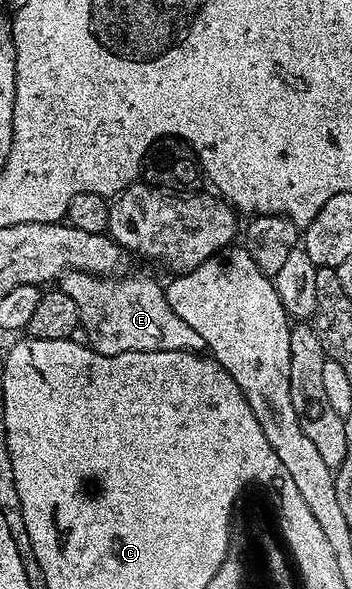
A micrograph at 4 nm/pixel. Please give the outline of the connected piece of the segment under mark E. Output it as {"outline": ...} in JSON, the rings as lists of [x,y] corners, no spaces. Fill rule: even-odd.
{"outline":[[[68,271],[61,278],[61,288],[65,295],[69,295],[77,303],[77,311],[79,312],[79,324],[83,325],[86,331],[89,331],[89,346],[95,352],[101,355],[109,355],[116,357],[125,351],[181,351],[188,350],[192,353],[202,354],[207,349],[205,339],[201,339],[201,335],[197,335],[197,331],[193,331],[193,327],[189,327],[189,323],[185,323],[185,319],[177,316],[177,311],[173,311],[173,307],[169,307],[169,299],[162,284],[158,285],[151,277],[123,277],[124,275],[112,275],[109,277],[96,277],[93,273],[81,273],[78,271]]]}

